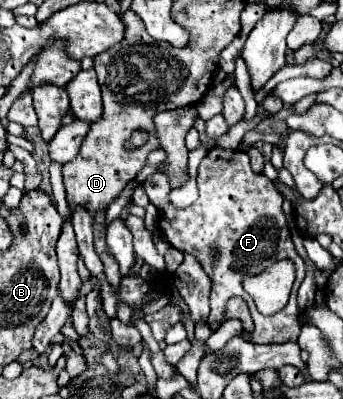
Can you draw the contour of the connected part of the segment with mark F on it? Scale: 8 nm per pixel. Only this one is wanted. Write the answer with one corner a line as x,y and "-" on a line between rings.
212,147
198,167
198,189
200,197
194,205
186,209
176,209
170,203
169,193
172,190
168,177
164,173
154,173
144,183
148,199
156,205
160,213
158,229
178,251
190,253
198,259
202,269
212,281
210,289
210,321
218,321
226,309
230,297
244,297
252,315
260,315
252,297
244,293
242,279
246,275
260,273
266,265
278,259
292,259
296,265
296,283
290,295
288,305
276,313
276,339
252,331
254,343
284,343
296,341
300,335
300,307
296,305
296,293
304,279
304,261
296,253
290,239
290,229
282,211
282,195
272,187
272,181
264,175
256,175
250,167
250,157
244,151
232,151
222,147

